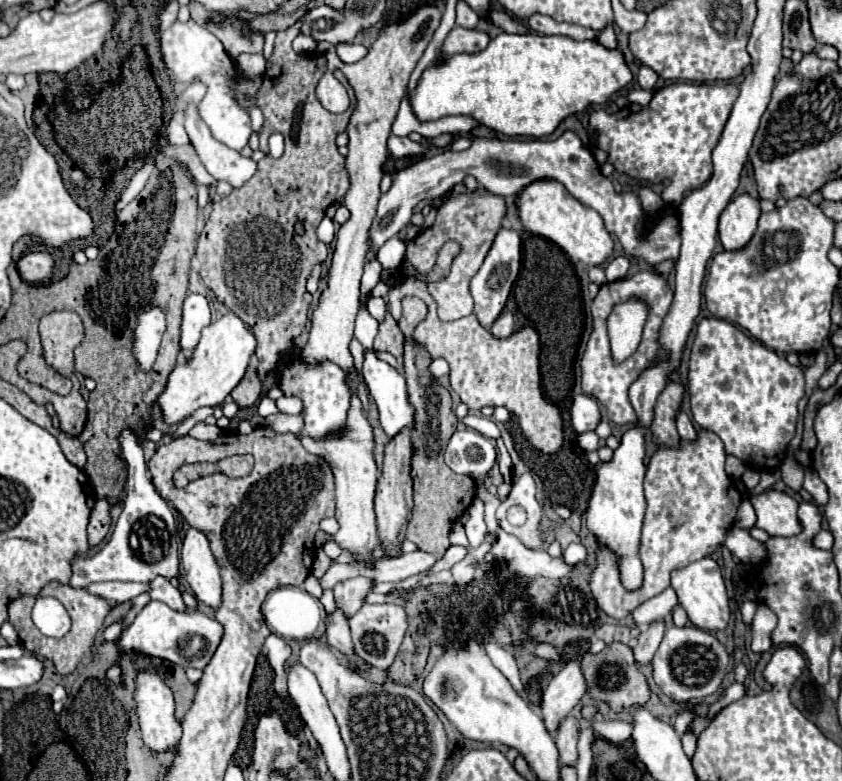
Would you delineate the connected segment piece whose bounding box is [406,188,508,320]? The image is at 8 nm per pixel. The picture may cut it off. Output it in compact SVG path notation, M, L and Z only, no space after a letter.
M478 188L476 192L468 192L468 194L458 194L458 196L452 194L438 208L434 226L420 232L418 238L414 238L414 242L408 242L406 260L410 260L412 266L420 272L432 270L432 266L436 264L436 256L438 256L444 242L454 240L462 246L462 252L452 262L450 274L440 282L428 284L428 290L438 304L438 316L442 320L458 320L458 318L470 316L474 312L474 300L470 296L470 280L474 278L474 274L482 266L498 230L502 228L502 218L506 216L506 212L508 212L506 200L502 196L490 194L484 188Z

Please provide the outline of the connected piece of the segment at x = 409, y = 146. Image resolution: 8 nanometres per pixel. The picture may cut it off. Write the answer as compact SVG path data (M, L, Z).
M390 136L388 138L388 152L394 158L404 158L404 156L416 156L416 154L424 154L426 148L422 144L412 142L410 138L400 138L400 136Z

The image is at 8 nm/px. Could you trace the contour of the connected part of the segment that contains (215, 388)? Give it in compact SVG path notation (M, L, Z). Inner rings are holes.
M228 310L222 318L206 326L194 350L194 358L190 362L176 364L174 372L168 378L166 390L158 398L164 422L176 424L192 416L202 406L220 406L224 398L244 378L250 354L254 354L254 350L256 350L256 338L252 334L252 328L244 320L240 320L234 312Z

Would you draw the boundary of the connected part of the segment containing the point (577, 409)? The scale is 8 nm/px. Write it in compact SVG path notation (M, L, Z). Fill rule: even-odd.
M586 394L576 395L572 408L570 408L570 416L572 416L572 426L578 434L596 430L596 426L600 424L600 418L602 418L598 402L592 402L590 396L586 396Z

